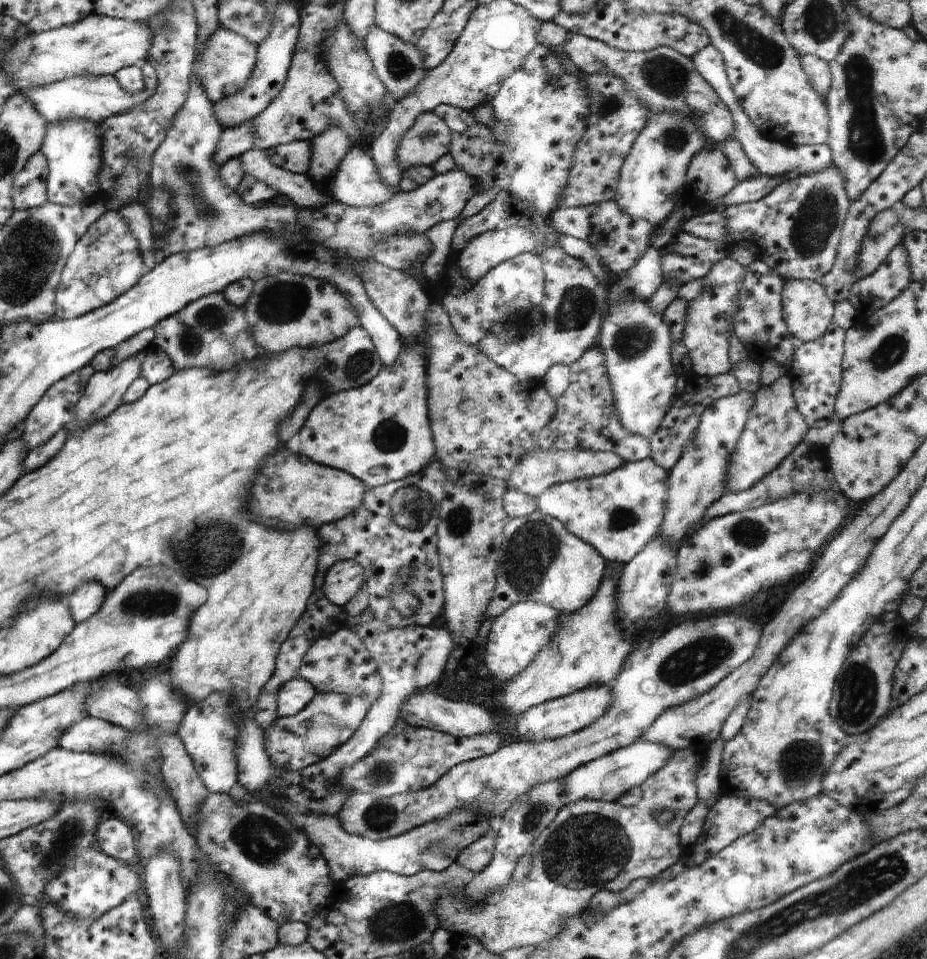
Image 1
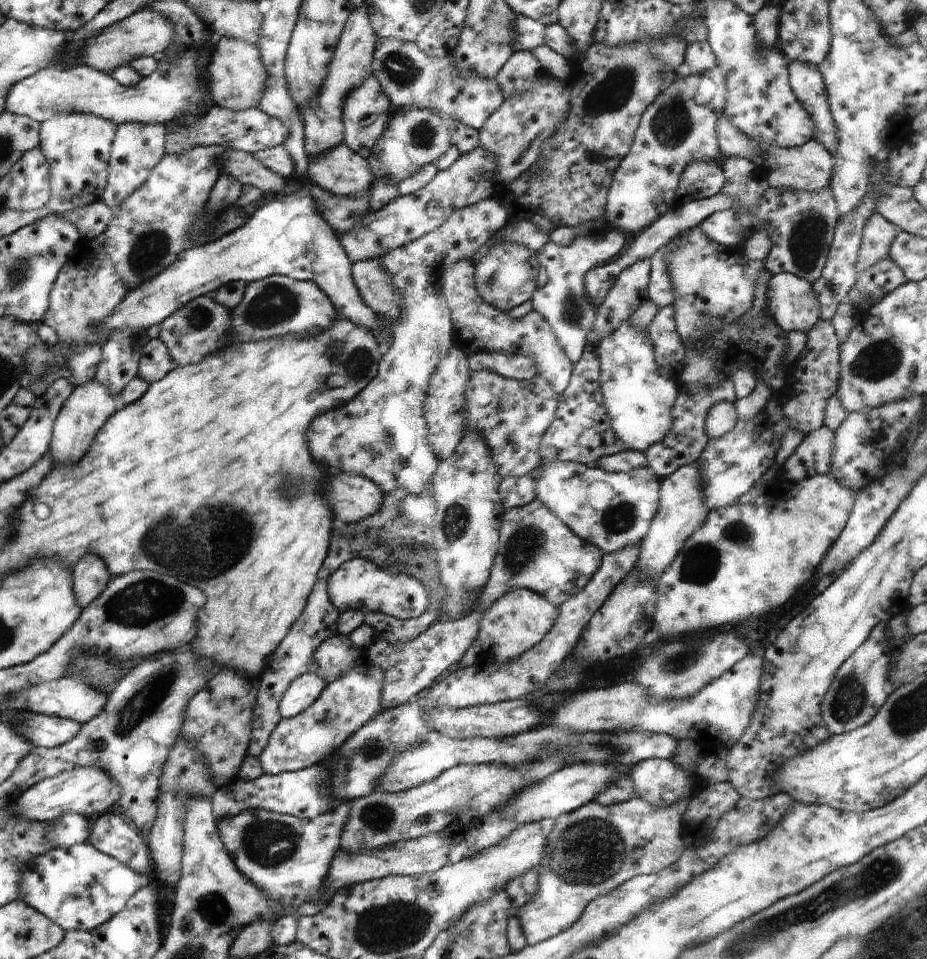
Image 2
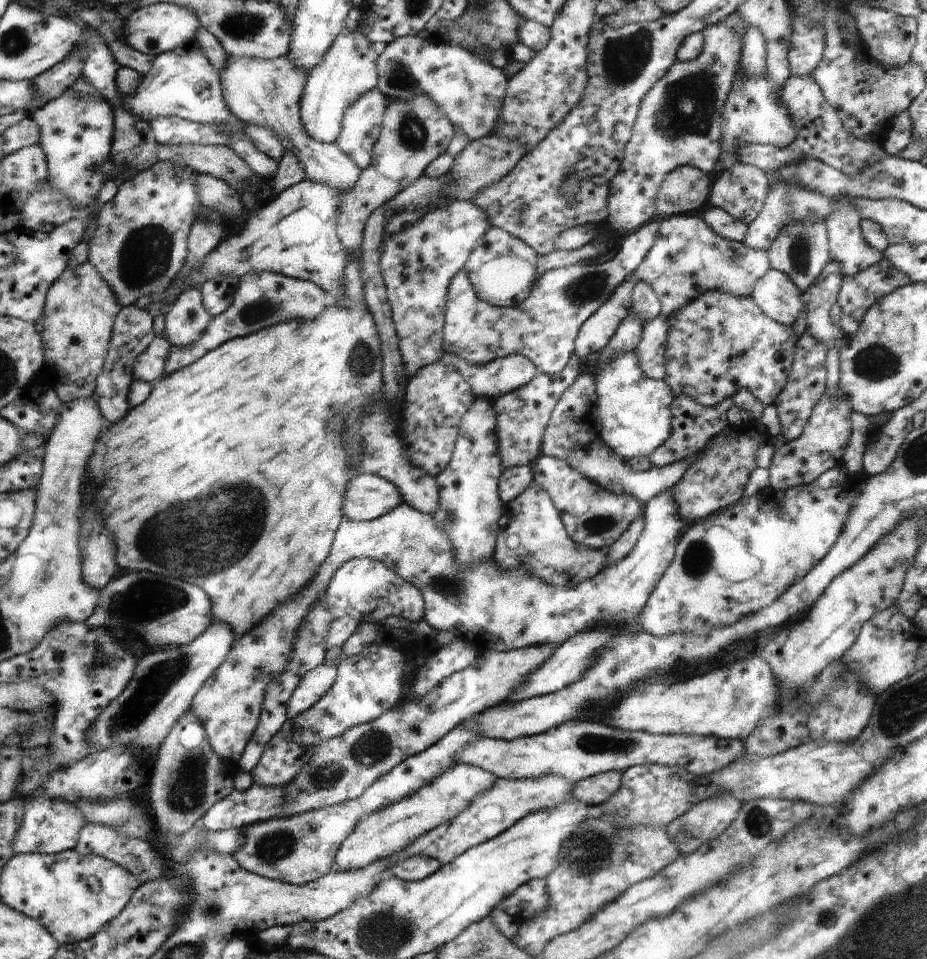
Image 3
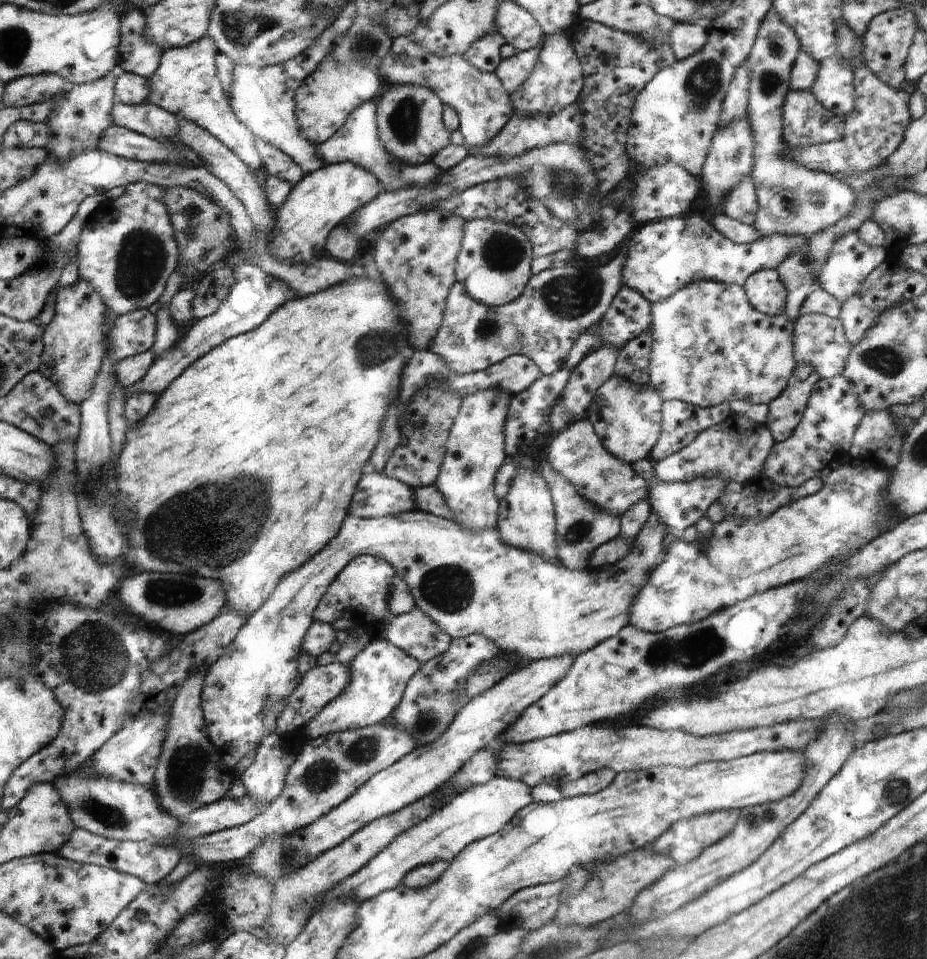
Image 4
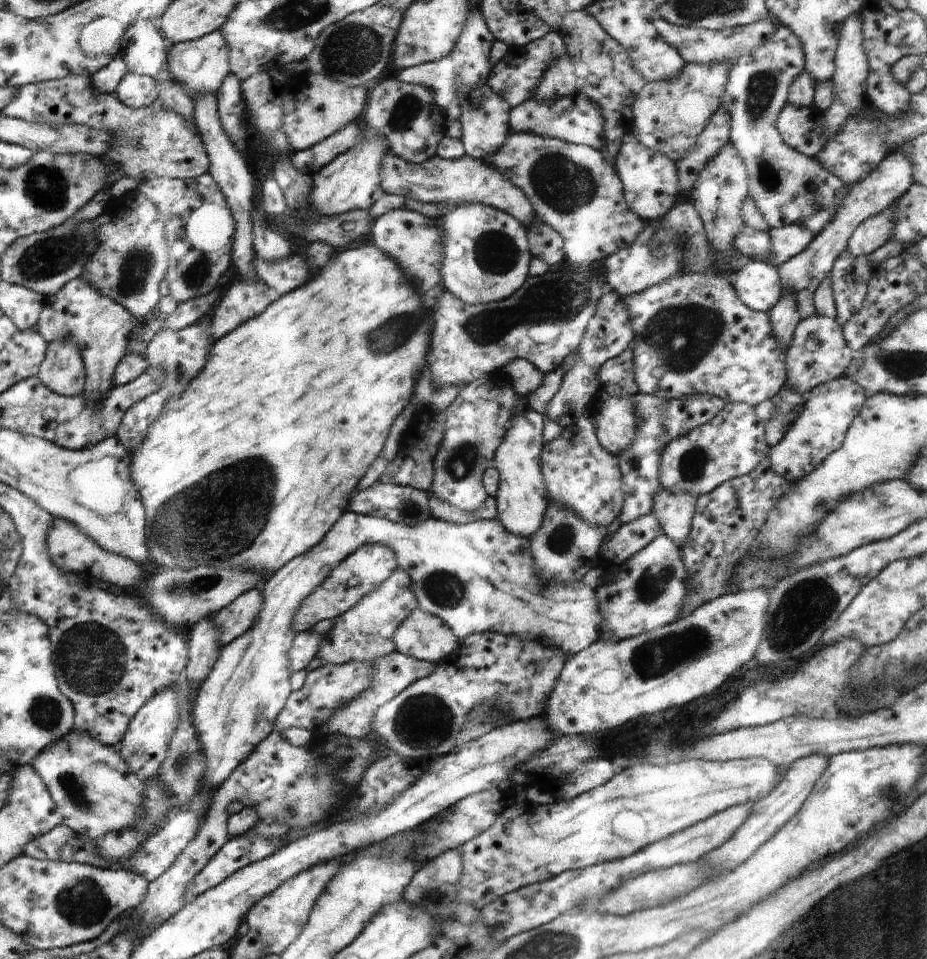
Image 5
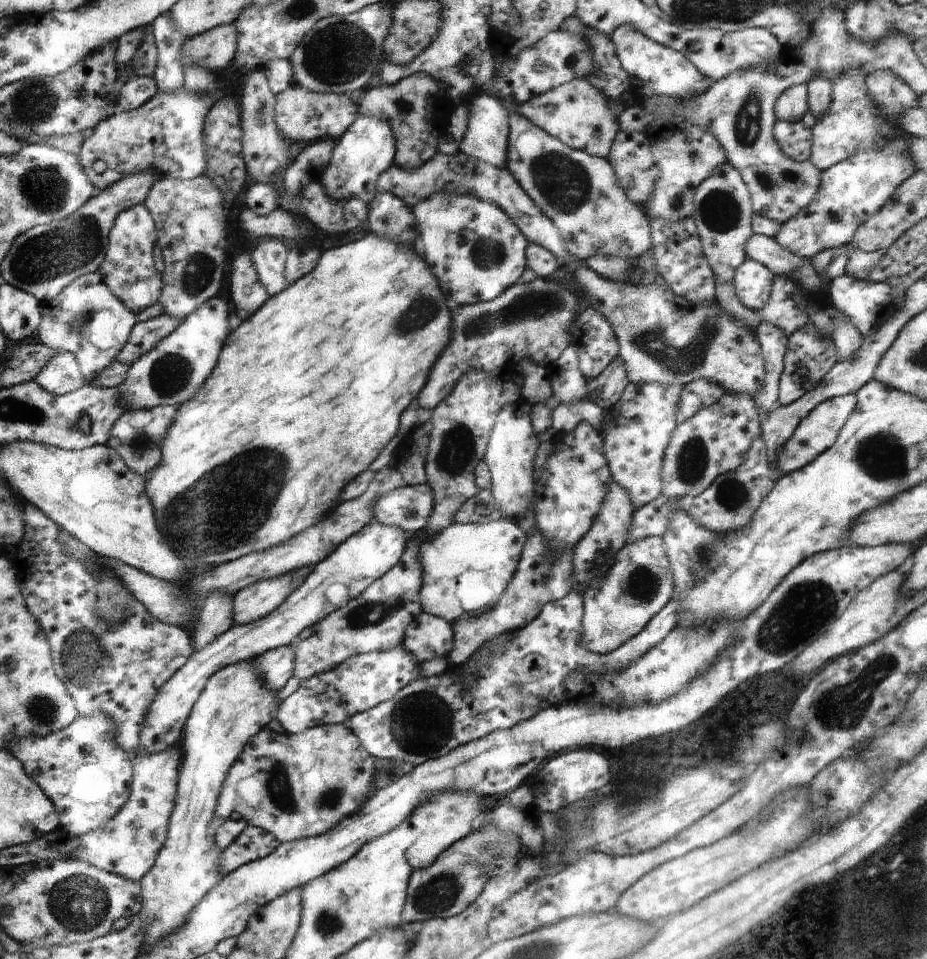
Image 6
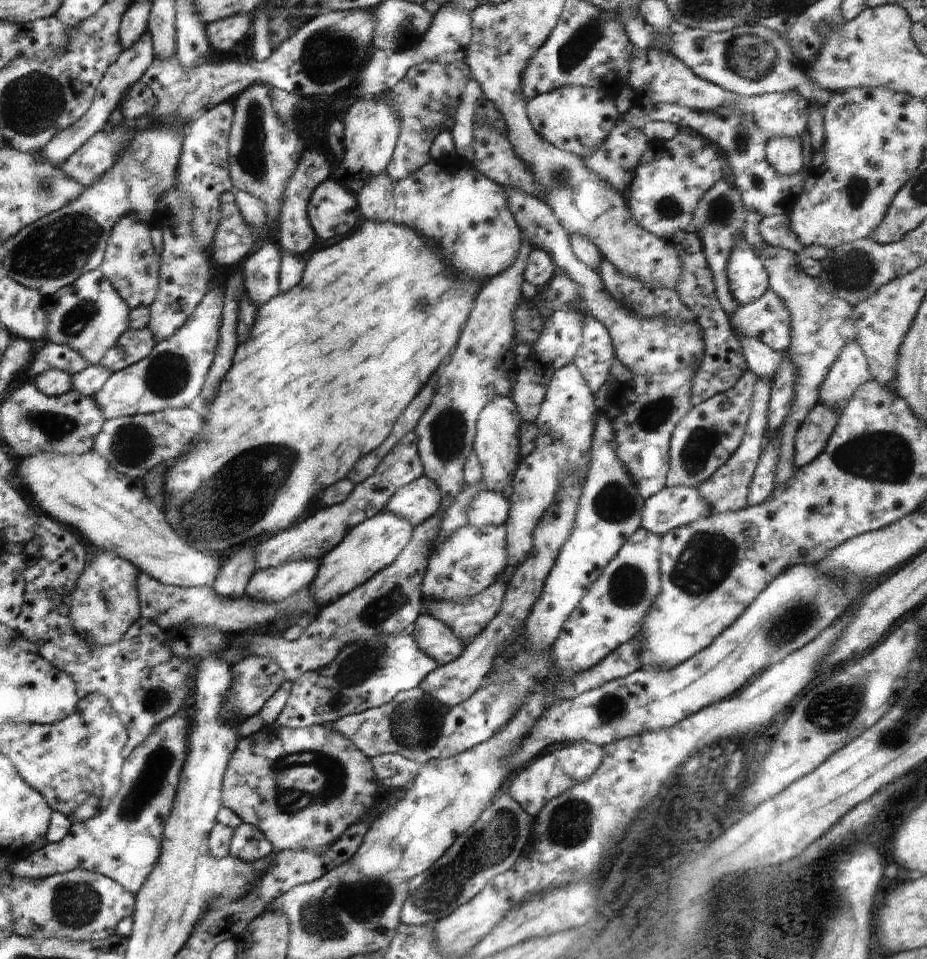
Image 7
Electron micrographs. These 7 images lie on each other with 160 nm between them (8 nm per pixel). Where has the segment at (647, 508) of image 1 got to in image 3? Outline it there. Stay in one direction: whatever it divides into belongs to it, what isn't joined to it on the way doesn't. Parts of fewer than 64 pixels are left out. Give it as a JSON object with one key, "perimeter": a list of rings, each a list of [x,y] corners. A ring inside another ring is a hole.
{"perimeter":[[[541,454],[532,468],[534,481],[552,498],[568,538],[580,546],[590,549],[609,548],[636,516],[643,516],[645,506],[636,502],[632,496],[604,490],[602,486],[576,472],[564,460]]]}

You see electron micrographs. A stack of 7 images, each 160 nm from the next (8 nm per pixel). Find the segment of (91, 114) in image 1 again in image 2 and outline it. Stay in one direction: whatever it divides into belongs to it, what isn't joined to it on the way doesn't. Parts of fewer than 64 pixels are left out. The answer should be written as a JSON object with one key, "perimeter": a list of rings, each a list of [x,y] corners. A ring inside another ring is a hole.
{"perimeter":[[[176,42],[163,57],[158,57],[157,67],[147,77],[142,77],[140,83],[134,86],[121,85],[111,74],[106,74],[86,65],[76,67],[44,67],[33,75],[27,76],[17,83],[7,96],[6,111],[19,115],[32,117],[39,123],[55,119],[57,116],[68,113],[88,113],[112,121],[116,126],[122,123],[142,123],[145,125],[167,125],[182,116],[195,111],[195,106],[200,103],[204,106],[204,96],[199,94],[200,73],[195,67],[197,50],[194,46]]]}

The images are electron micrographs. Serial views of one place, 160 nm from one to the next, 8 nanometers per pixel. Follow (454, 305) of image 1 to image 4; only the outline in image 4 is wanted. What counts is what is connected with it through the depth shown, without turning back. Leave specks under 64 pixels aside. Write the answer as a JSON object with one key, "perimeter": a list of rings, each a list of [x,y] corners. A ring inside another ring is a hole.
{"perimeter":[[[473,219],[466,222],[465,236],[461,243],[461,252],[458,254],[457,267],[455,268],[457,283],[463,285],[463,290],[471,298],[489,308],[506,305],[517,300],[524,293],[532,276],[531,262],[534,257],[531,243],[525,233],[514,224],[502,223],[491,219]]]}

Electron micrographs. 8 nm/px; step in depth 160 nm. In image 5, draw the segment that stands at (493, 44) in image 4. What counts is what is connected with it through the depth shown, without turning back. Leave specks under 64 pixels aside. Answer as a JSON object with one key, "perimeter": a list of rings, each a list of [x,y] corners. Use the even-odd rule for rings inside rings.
{"perimeter":[[[475,11],[469,17],[469,23],[465,31],[462,32],[453,51],[449,52],[448,56],[437,61],[422,63],[413,67],[407,67],[406,69],[399,69],[391,72],[391,74],[399,81],[404,82],[406,80],[406,83],[430,88],[431,93],[438,94],[438,100],[436,100],[438,102],[437,105],[445,112],[448,121],[458,121],[461,115],[460,88],[465,88],[466,85],[474,88],[476,85],[486,83],[488,78],[490,78],[493,66],[491,65],[489,54],[494,41],[494,35],[487,27],[484,17]]]}

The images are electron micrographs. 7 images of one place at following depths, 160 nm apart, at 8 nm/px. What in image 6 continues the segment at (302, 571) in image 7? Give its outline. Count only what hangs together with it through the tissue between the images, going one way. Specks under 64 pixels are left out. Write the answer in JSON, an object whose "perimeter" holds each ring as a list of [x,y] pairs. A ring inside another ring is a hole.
{"perimeter":[[[294,571],[282,577],[258,581],[238,591],[233,596],[234,625],[254,624],[264,619],[289,598],[300,582],[301,577]]]}

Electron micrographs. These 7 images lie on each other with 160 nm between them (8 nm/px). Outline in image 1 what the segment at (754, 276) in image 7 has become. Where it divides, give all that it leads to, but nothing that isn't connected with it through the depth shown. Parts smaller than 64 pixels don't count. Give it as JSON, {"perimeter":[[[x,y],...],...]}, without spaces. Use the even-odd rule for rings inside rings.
{"perimeter":[[[787,279],[781,292],[782,316],[790,334],[798,343],[820,339],[828,330],[835,313],[835,302],[826,294],[825,288],[811,280]]]}

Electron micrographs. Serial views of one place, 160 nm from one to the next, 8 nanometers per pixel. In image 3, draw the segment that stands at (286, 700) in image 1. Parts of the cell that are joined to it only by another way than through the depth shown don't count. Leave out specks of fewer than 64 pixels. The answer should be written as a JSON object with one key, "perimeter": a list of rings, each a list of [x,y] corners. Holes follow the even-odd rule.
{"perimeter":[[[321,666],[306,672],[287,705],[288,719],[294,719],[319,703],[337,682],[337,666]]]}

